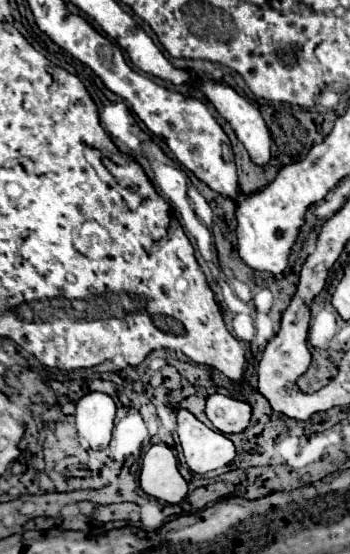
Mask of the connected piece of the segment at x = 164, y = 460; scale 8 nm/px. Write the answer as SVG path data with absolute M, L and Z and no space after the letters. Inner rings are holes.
M153 445L141 463L139 475L141 489L165 503L181 503L187 495L187 481L177 469L177 459L167 445Z

